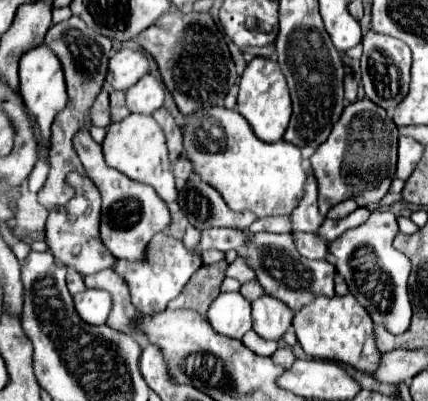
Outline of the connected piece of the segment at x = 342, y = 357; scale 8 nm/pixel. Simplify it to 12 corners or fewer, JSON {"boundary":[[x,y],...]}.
{"boundary":[[351,293],[295,313],[303,351],[367,375],[375,325]]}

